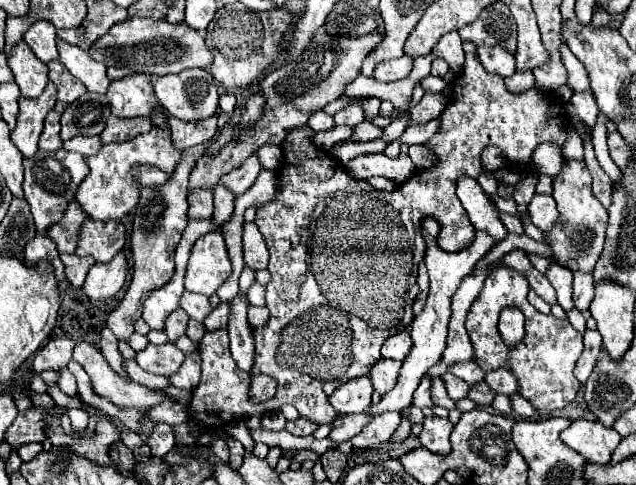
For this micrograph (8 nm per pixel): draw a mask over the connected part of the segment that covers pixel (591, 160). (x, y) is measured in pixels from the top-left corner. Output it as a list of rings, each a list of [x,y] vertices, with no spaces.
[[[591,135],[584,139],[584,163],[586,163],[586,167],[592,175],[592,193],[594,193],[594,197],[602,203],[604,209],[608,209],[612,205],[612,181],[608,179],[608,175],[602,171],[602,167],[598,165],[598,161],[594,157]]]

